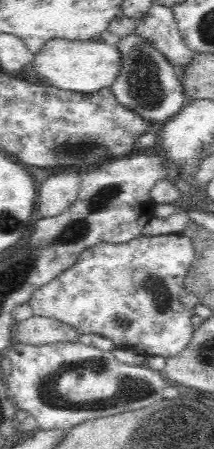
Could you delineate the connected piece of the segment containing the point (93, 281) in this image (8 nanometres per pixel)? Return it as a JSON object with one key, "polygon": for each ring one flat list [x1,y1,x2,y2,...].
{"polygon":[[142,234,128,242,100,243,85,250,72,266,37,288,27,303,34,316,53,318,74,327,82,336,98,335,113,342,115,348,132,349,145,356,172,358,186,348,195,331,192,327,193,313,185,309,180,298,185,274,194,259,190,239,180,234]]}

